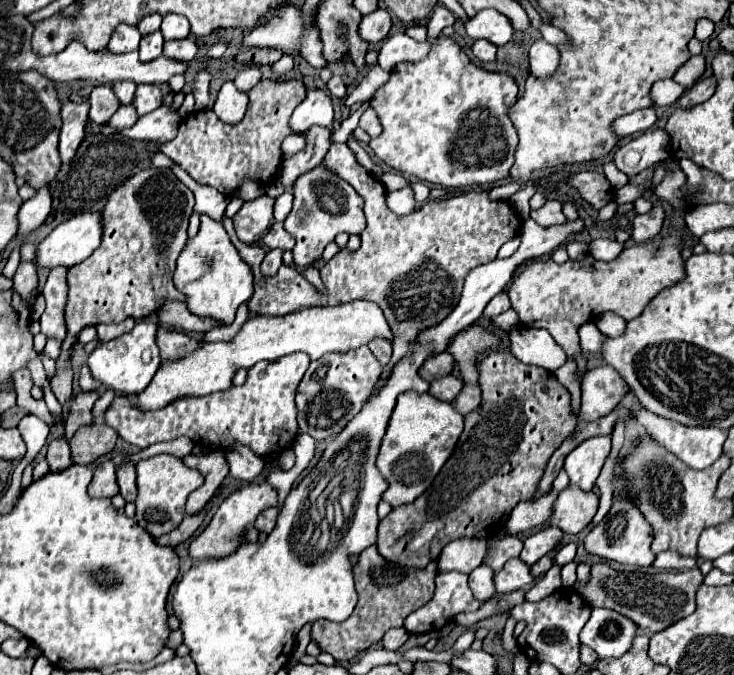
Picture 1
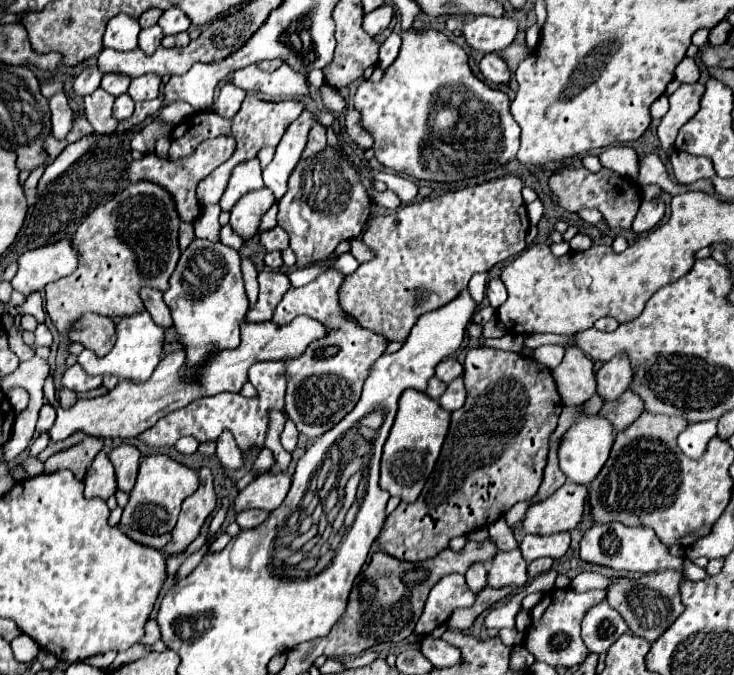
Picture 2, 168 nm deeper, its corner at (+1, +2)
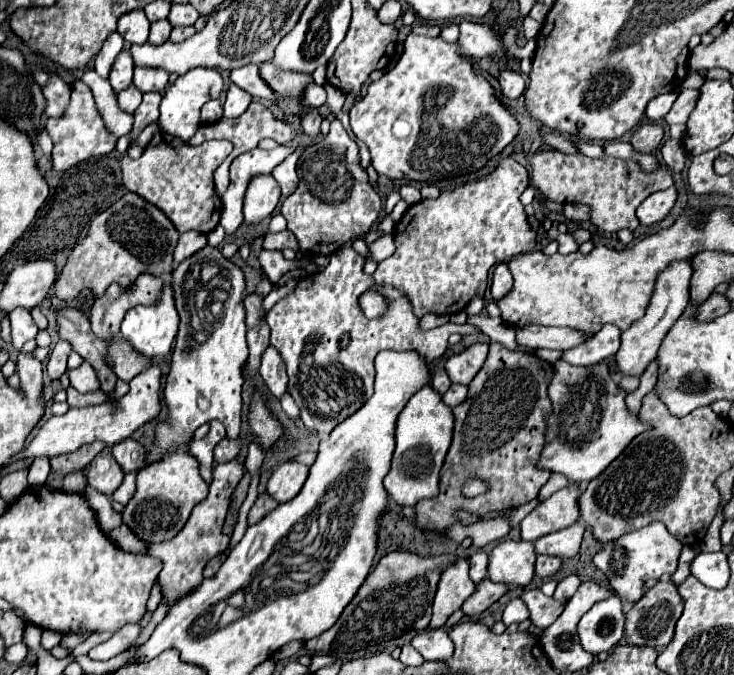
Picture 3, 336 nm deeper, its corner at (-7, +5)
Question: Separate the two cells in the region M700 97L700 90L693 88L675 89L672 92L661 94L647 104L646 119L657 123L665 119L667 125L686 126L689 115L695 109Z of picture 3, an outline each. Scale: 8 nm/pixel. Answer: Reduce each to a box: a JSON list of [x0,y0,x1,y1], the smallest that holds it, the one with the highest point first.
[[665,88,700,126],[646,89,678,123]]

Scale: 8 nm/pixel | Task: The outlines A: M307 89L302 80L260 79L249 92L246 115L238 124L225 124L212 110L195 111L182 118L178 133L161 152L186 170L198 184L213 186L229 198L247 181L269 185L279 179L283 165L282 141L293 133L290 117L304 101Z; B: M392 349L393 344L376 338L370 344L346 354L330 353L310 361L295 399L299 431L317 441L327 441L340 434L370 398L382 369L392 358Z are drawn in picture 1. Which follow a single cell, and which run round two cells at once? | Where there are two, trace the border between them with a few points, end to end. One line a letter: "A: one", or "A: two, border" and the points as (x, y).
A: one
B: two, border (367, 345), (374, 356), (383, 367)

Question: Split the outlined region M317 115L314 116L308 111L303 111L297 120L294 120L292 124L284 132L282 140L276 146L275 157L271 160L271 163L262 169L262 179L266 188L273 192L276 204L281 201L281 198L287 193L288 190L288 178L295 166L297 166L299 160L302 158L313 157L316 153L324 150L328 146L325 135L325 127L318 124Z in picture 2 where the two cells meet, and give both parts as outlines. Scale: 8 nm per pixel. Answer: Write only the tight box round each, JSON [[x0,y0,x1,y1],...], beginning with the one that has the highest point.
[[262,111,318,204],[302,123,328,159]]

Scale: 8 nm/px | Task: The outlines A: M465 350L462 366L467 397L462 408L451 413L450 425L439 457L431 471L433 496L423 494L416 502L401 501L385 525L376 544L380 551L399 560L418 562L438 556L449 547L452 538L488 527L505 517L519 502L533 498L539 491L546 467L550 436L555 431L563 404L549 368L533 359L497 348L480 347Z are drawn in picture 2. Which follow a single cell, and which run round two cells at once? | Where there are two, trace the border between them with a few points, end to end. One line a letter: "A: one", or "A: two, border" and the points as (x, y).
A: one

